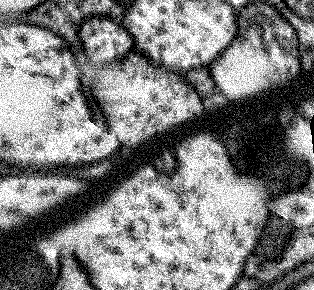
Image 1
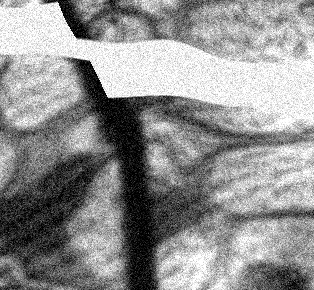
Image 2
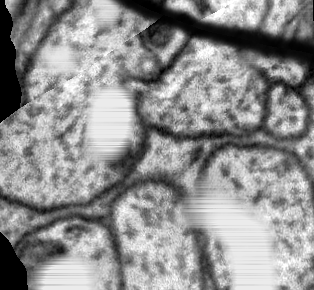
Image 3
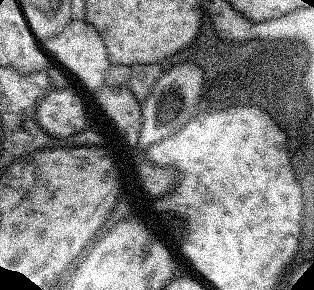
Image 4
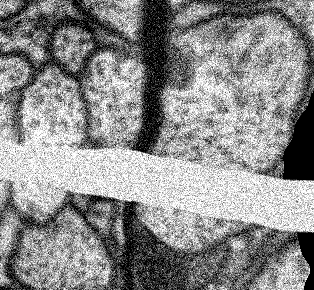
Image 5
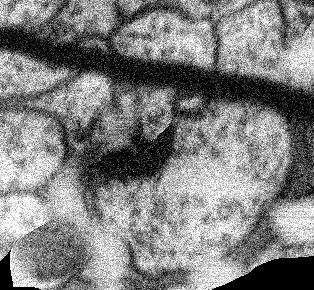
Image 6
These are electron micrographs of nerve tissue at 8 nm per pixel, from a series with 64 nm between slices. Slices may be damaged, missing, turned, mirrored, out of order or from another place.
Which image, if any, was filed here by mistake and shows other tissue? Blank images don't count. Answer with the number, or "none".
none

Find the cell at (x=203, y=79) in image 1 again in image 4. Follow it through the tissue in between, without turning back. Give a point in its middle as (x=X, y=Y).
(x=117, y=74)

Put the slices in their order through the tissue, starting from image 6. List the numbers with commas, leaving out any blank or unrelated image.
6, 2, 4, 5, 3, 1

